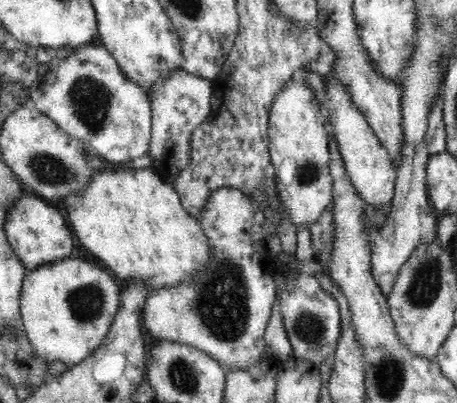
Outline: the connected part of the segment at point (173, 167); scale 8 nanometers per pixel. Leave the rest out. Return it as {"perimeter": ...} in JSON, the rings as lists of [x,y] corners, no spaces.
{"perimeter":[[[183,68],[173,70],[168,78],[157,80],[148,91],[152,111],[152,128],[149,146],[149,157],[152,167],[160,174],[173,181],[189,165],[191,135],[210,114],[211,96],[214,92],[212,80],[195,77]]]}

